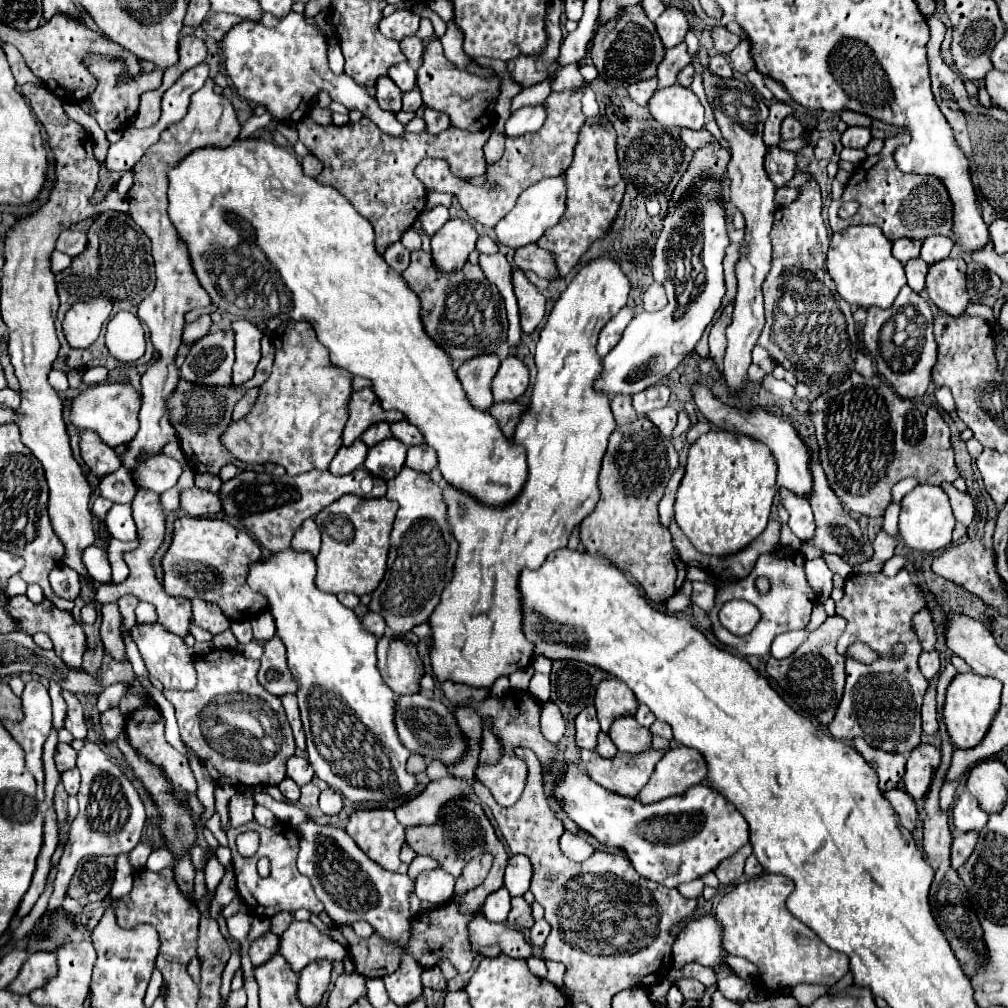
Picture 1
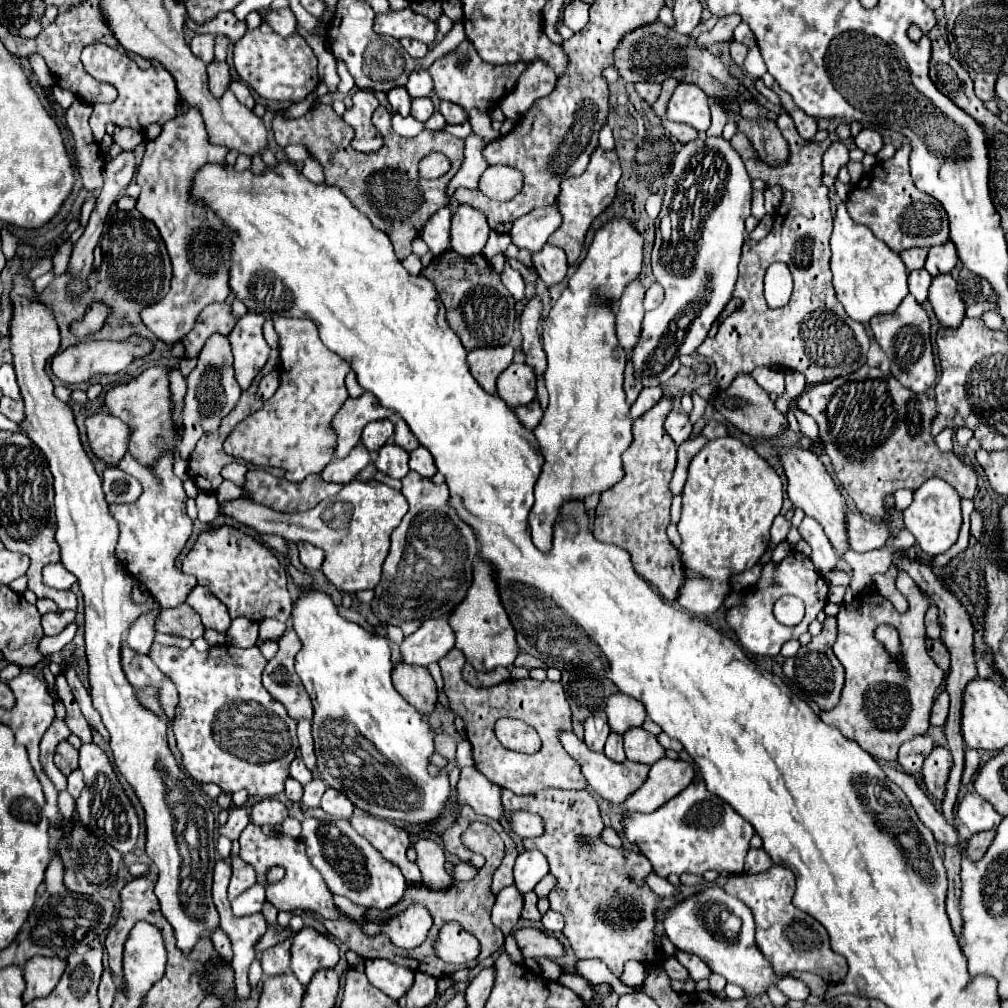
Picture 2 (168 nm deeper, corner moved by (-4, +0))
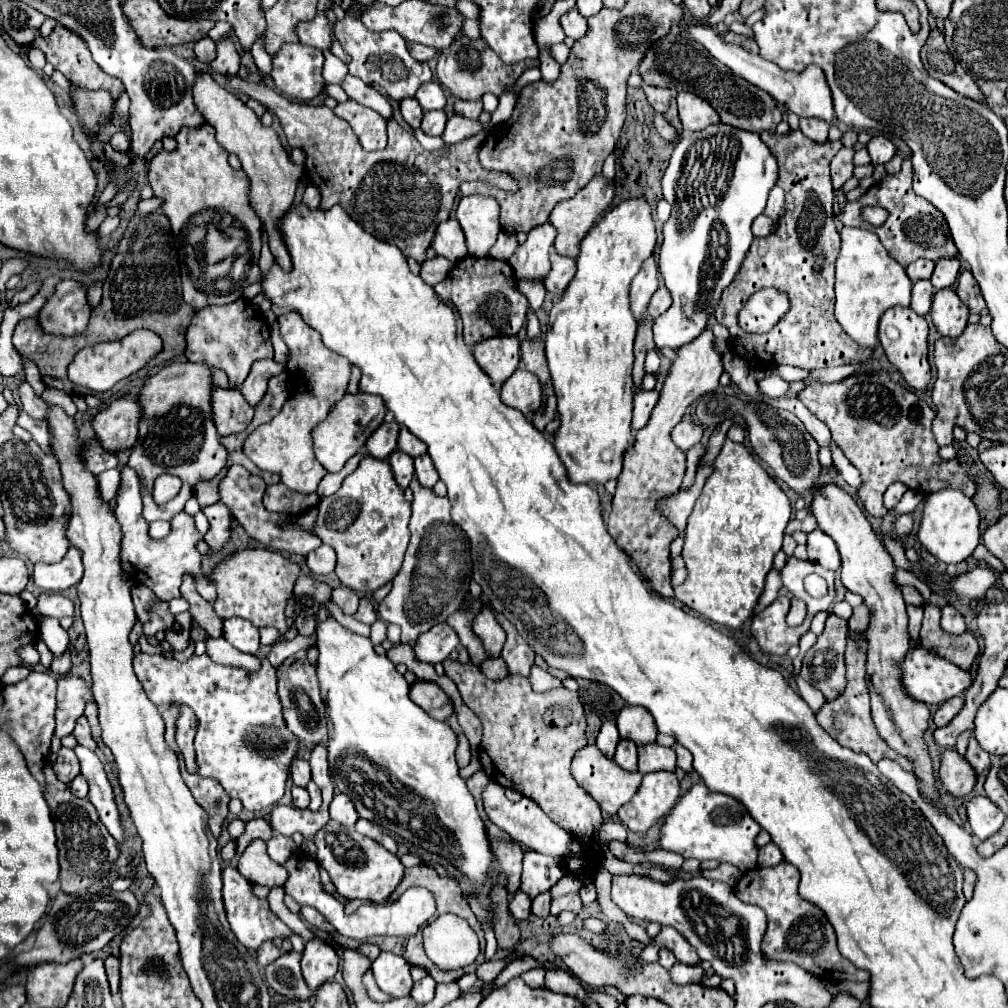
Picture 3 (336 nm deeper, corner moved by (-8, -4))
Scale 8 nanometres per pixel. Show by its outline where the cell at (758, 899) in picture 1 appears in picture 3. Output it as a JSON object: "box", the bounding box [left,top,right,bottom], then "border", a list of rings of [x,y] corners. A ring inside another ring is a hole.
{"box":[734,862,868,984],"border":[[[780,862],[772,868],[754,868],[746,872],[740,882],[734,886],[734,892],[740,900],[760,906],[768,916],[768,930],[762,940],[762,952],[774,960],[794,962],[806,972],[820,976],[828,984],[838,984],[842,980],[850,982],[868,982],[868,972],[858,970],[848,962],[836,948],[836,934],[826,920],[826,916],[814,906],[800,898],[798,894],[798,868],[788,862]],[[770,948],[770,950],[768,950]],[[774,950],[774,956],[772,956]]]}

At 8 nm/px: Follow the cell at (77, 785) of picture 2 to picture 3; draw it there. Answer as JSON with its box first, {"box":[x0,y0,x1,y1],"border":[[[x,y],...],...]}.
{"box":[70,774,88,798],"border":[[[78,774],[78,776],[70,782],[70,790],[72,790],[74,796],[86,798],[86,794],[88,794],[88,784],[86,784],[86,780],[84,780],[82,774]]]}

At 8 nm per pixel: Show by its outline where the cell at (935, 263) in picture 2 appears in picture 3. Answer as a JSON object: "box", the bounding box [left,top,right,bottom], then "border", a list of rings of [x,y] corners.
{"box":[932,258,960,288],"border":[[[942,258],[936,262],[936,268],[932,272],[932,286],[934,288],[948,288],[956,282],[956,276],[958,276],[958,270],[960,270],[960,260],[958,258]]]}

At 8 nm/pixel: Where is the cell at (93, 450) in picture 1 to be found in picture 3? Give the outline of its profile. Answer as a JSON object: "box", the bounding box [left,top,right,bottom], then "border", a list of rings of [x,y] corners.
{"box":[92,394,140,452],"border":[[[130,394],[126,398],[114,400],[108,408],[94,416],[92,428],[96,438],[108,452],[126,452],[132,450],[138,440],[138,420],[140,406],[136,404],[136,396]]]}

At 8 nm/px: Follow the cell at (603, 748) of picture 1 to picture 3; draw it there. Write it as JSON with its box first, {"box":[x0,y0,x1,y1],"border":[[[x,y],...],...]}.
{"box":[614,740,636,772],"border":[[[620,740],[616,746],[614,762],[624,770],[634,772],[636,770],[636,744],[632,740]]]}

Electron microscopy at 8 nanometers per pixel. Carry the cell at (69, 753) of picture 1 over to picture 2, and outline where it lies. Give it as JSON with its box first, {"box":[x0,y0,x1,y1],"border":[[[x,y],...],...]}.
{"box":[54,742,78,776],"border":[[[60,742],[54,754],[54,764],[64,776],[68,776],[72,770],[78,768],[78,750],[72,748],[68,742]]]}

